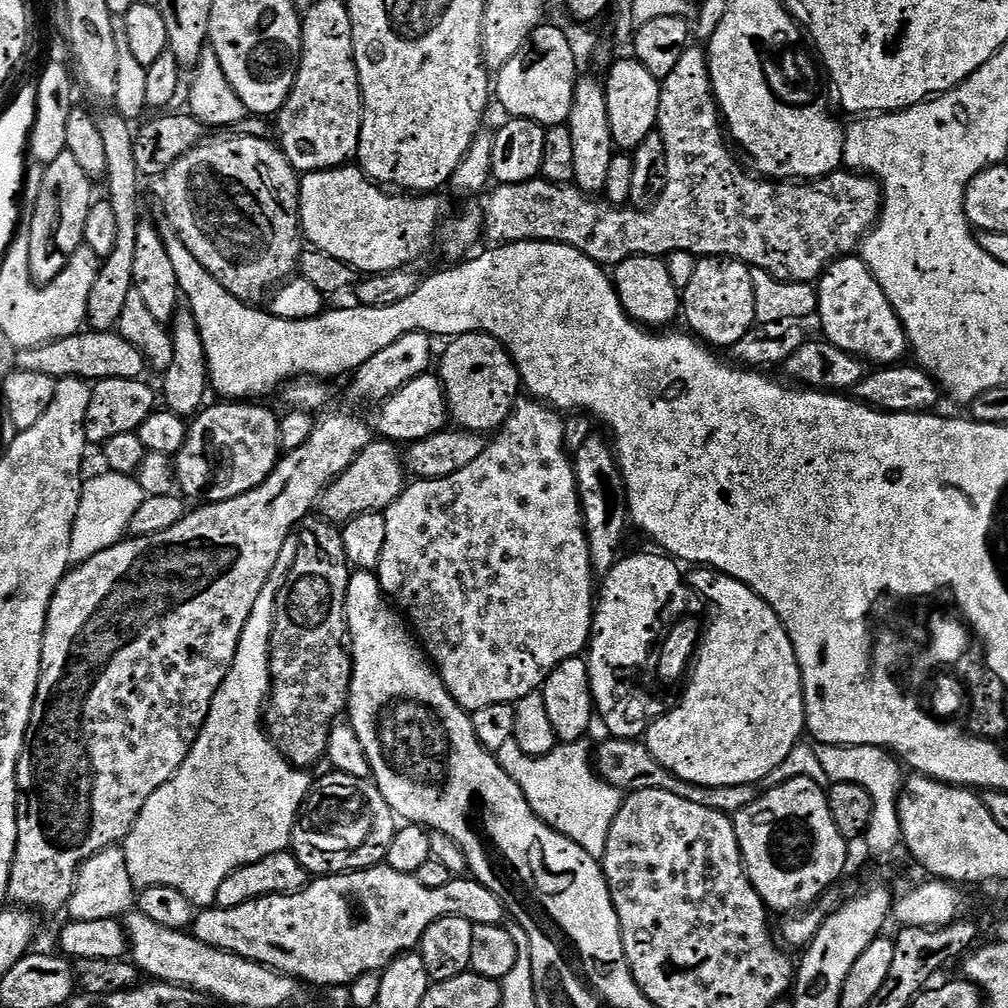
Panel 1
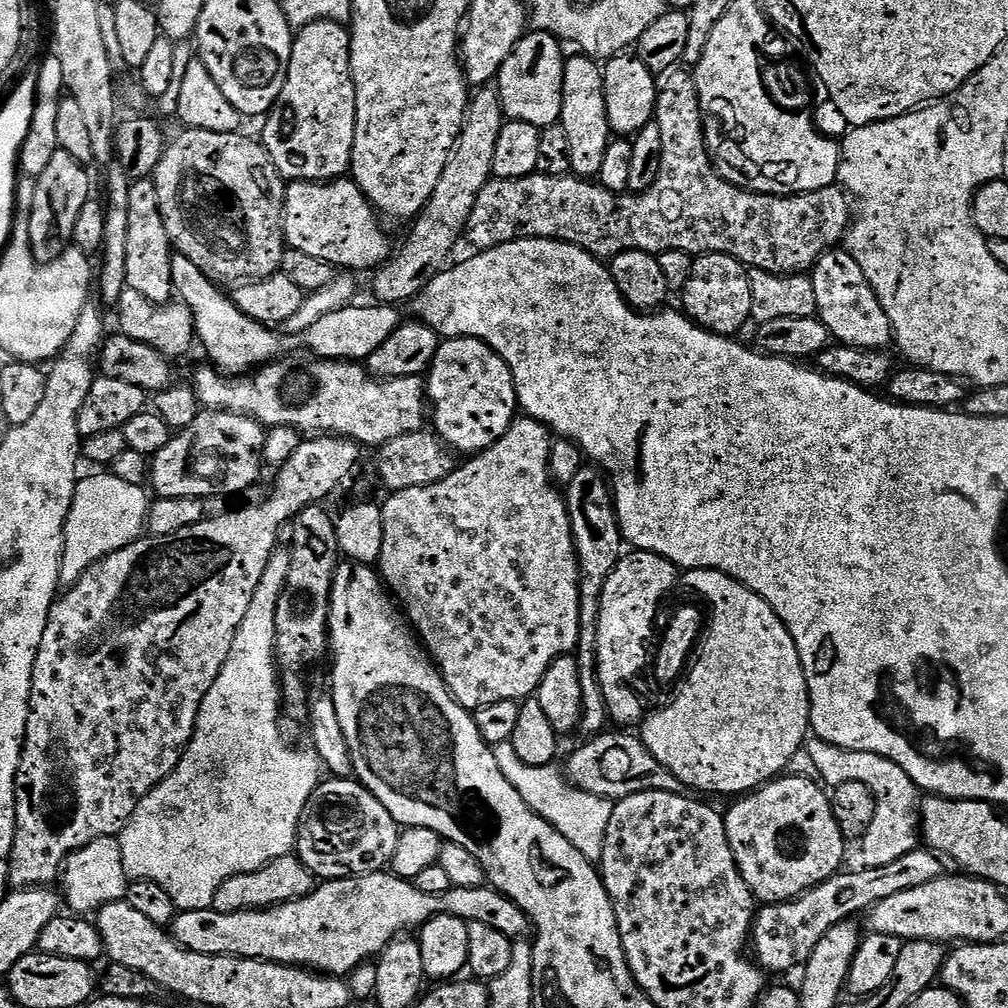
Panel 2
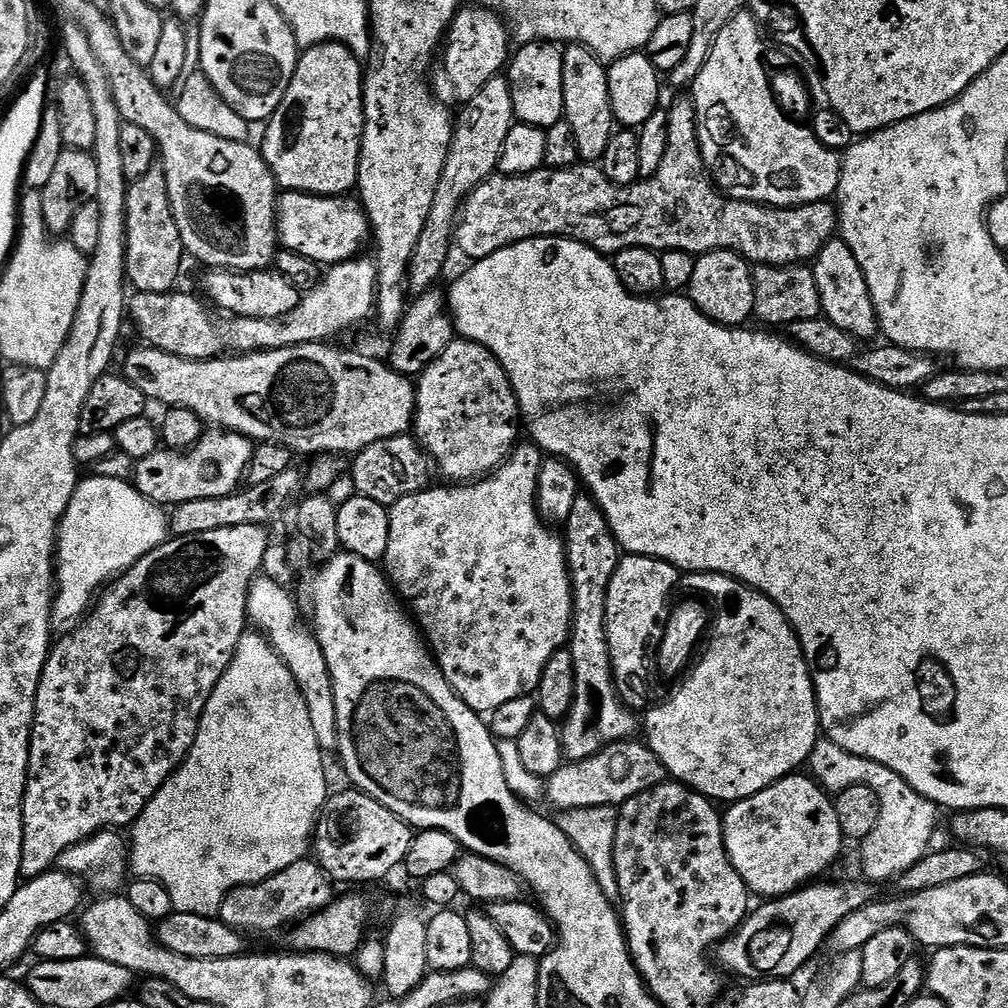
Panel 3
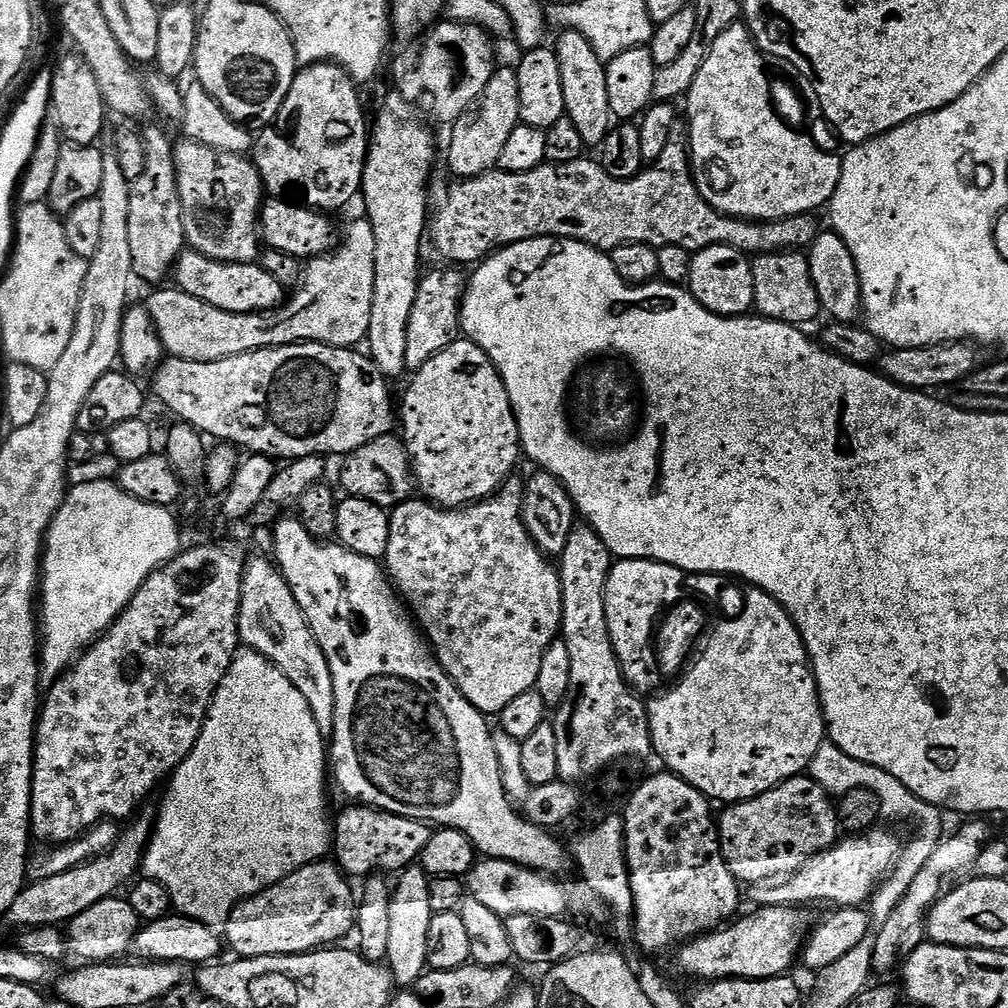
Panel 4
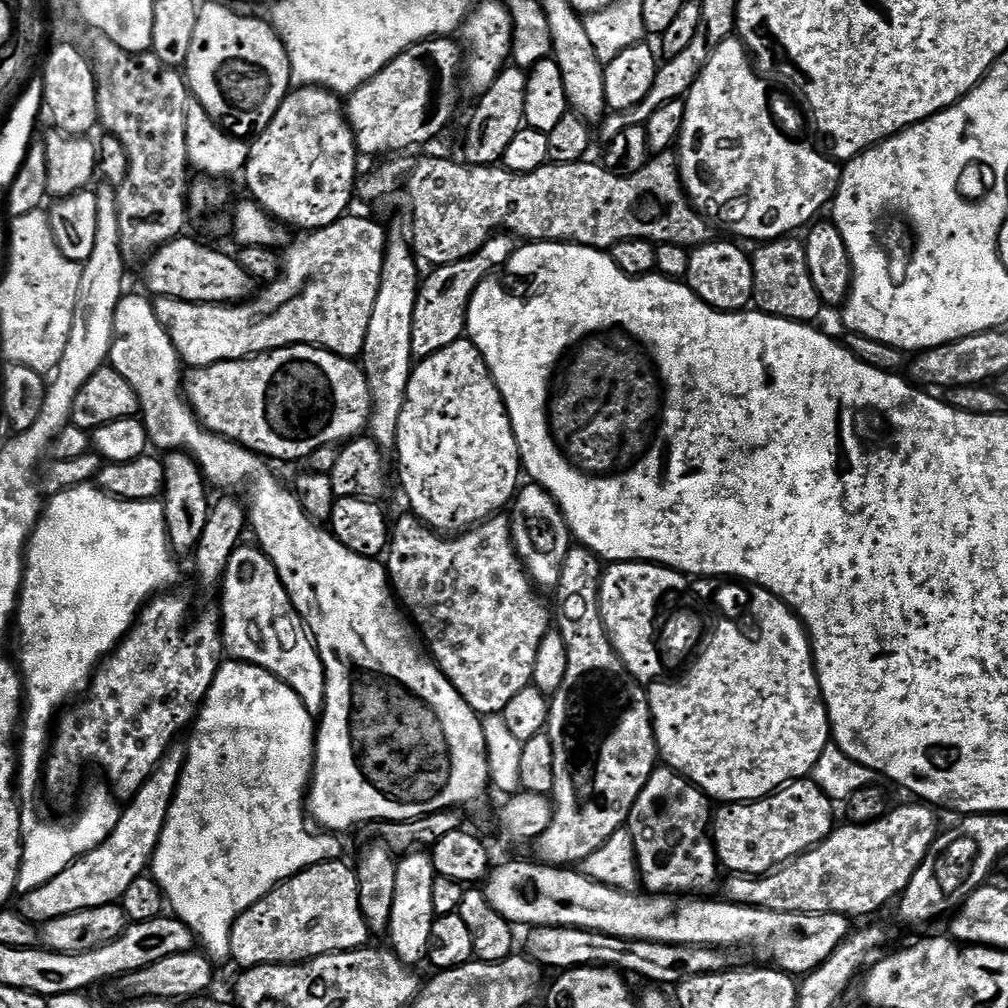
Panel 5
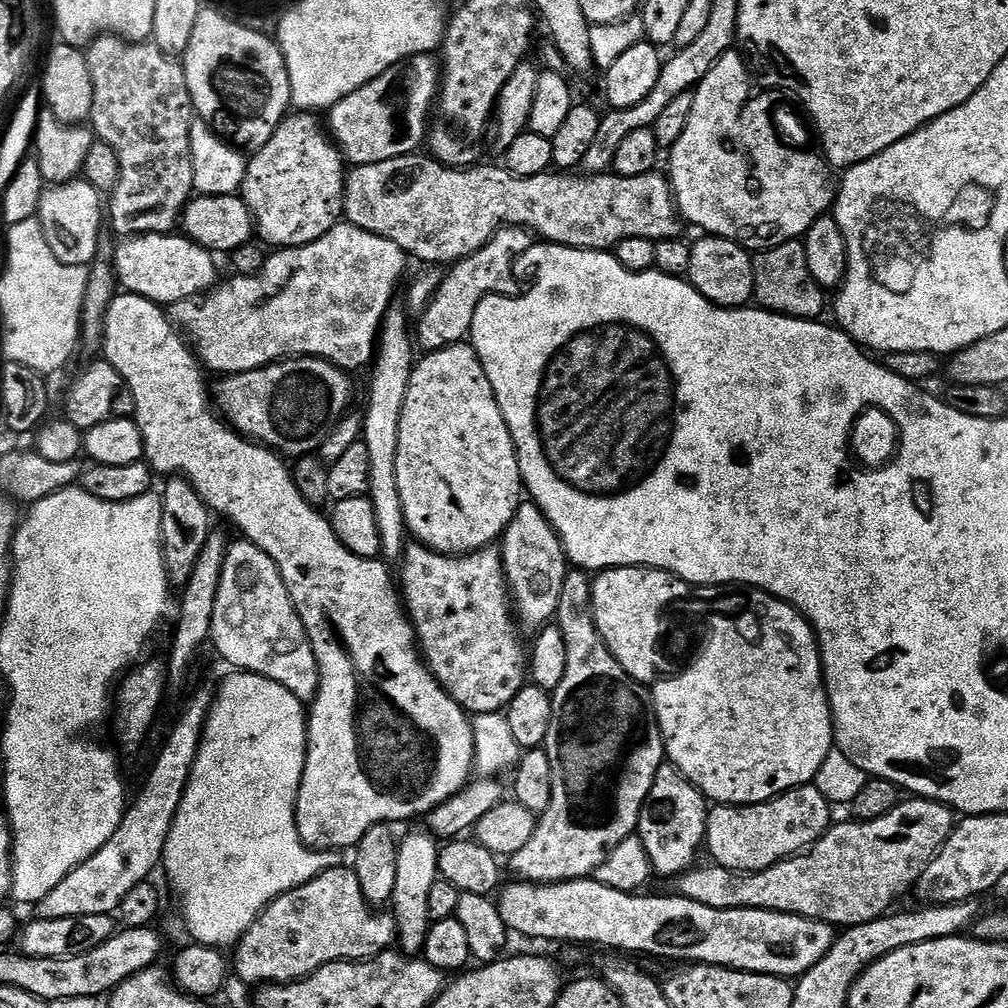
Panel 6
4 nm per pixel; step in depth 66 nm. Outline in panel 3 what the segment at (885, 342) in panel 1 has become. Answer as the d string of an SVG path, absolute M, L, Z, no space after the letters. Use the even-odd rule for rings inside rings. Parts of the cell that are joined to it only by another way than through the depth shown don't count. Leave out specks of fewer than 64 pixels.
M842 238L828 240L816 255L811 269L818 282L820 311L824 318L860 342L868 342L864 340L880 332L880 319L870 298L870 286L866 286L866 274L862 274L862 266L858 266L854 250L850 250Z

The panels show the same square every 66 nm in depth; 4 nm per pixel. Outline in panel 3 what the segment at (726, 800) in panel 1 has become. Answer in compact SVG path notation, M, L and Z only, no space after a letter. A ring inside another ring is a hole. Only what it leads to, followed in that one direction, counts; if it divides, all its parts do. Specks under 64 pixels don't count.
M639 739L619 740L607 744L602 751L585 760L573 760L561 764L554 775L546 780L546 800L556 810L574 808L610 808L625 804L630 798L665 783L668 772L662 762Z

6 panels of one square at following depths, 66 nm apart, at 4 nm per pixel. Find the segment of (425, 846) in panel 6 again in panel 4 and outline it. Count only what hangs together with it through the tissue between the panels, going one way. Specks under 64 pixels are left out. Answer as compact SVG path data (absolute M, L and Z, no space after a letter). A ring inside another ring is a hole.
M412 865L399 873L393 885L390 904L390 938L387 943L386 967L392 979L401 989L411 988L419 976L429 967L427 960L427 938L431 918L429 886L431 879L419 865Z

